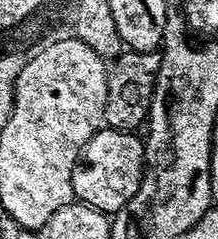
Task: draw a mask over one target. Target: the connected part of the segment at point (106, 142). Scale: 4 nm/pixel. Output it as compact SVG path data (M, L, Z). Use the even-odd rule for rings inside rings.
M103 128L88 140L72 172L72 188L77 201L96 208L107 216L117 214L142 183L142 169L146 167L146 148L137 133L128 130Z

